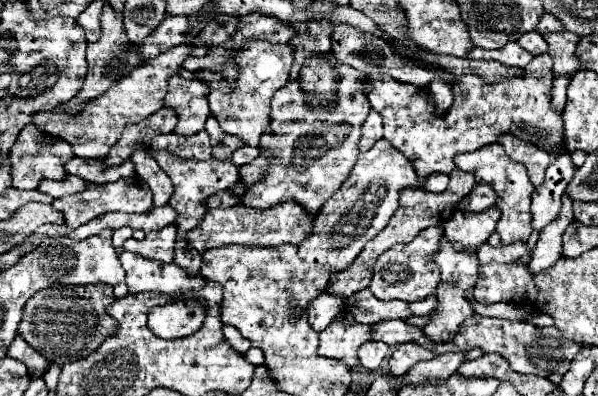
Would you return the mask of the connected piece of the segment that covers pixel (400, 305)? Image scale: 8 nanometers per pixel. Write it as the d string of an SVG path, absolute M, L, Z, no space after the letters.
M369 288L359 290L357 294L345 298L345 310L351 312L355 320L361 324L375 324L379 320L393 320L393 318L405 320L411 316L405 302L377 300Z

